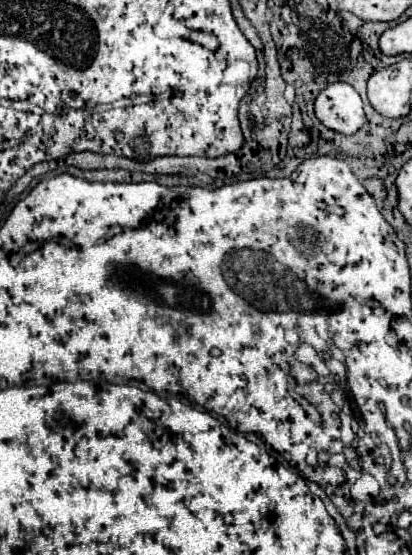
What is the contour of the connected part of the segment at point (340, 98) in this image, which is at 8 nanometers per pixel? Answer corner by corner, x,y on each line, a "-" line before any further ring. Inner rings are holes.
346,82
326,86
314,104
318,120
340,134
354,134
364,124
364,110
360,94

